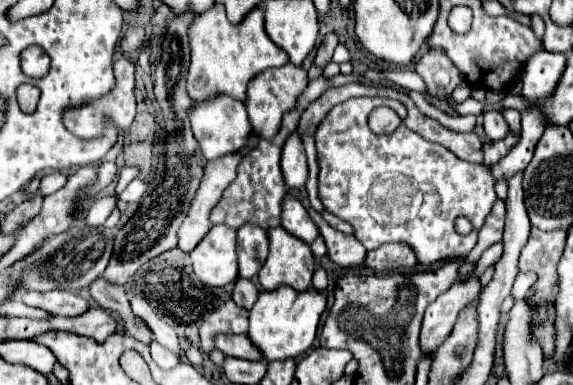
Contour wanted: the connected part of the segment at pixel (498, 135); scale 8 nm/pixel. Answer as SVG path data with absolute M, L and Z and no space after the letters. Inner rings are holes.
M486 111L484 113L484 131L486 131L488 139L498 141L510 133L510 127L500 111Z

